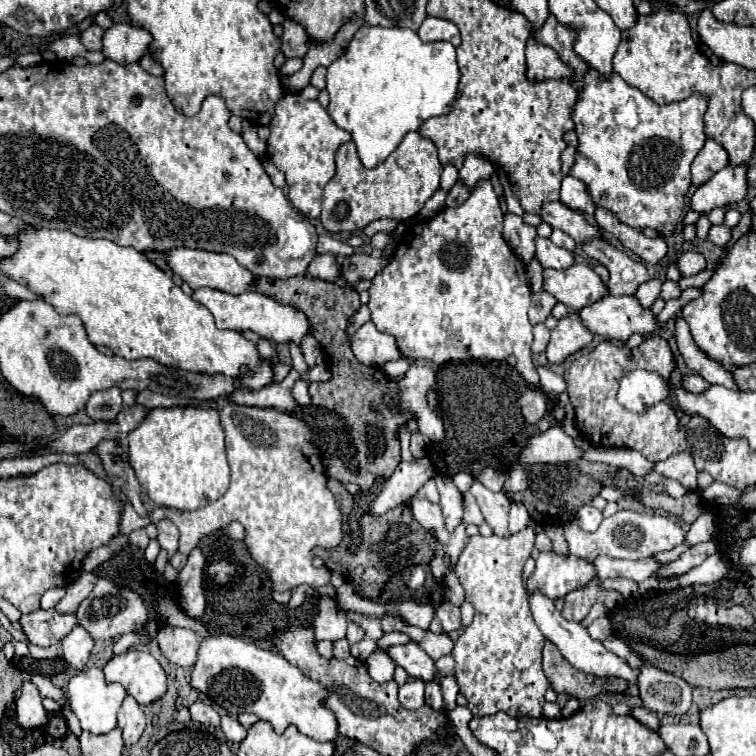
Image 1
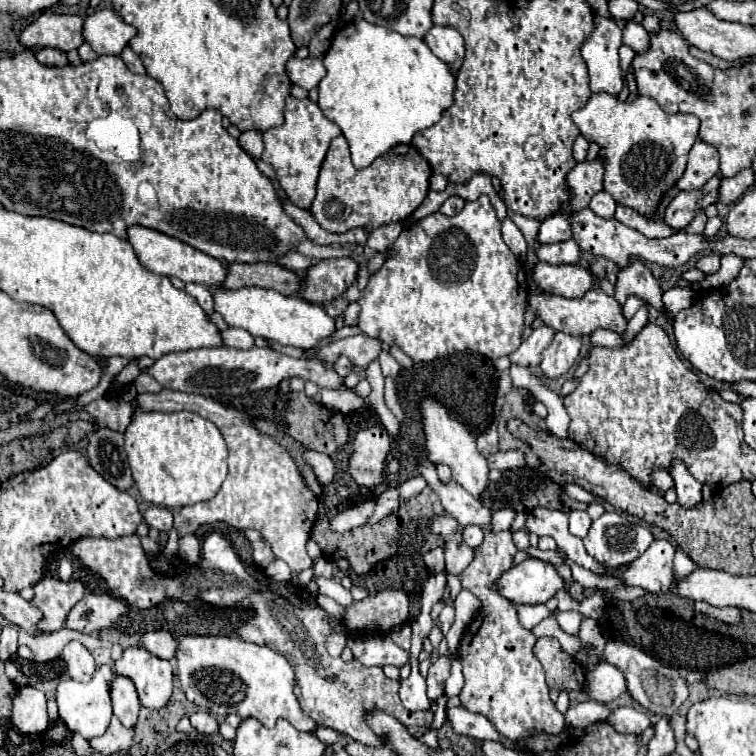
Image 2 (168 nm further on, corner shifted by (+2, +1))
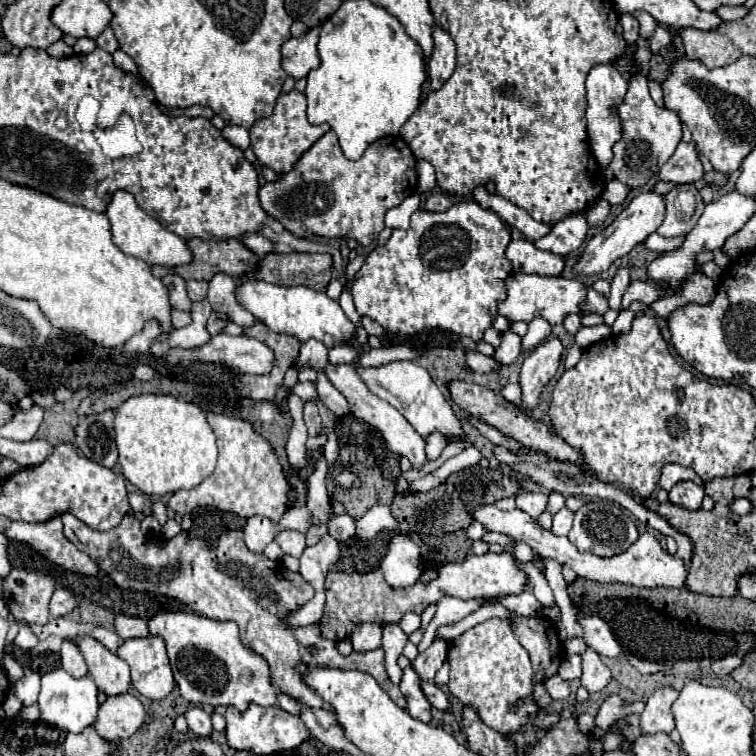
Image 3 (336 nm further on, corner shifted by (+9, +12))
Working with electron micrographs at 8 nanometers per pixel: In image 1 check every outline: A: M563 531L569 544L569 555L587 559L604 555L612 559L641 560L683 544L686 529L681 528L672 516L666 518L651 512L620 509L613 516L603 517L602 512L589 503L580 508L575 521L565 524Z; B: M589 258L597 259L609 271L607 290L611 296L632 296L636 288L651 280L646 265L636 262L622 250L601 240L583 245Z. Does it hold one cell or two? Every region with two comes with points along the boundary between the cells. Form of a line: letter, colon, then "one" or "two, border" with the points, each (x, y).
A: two, border (603, 517), (599, 526), (593, 531), (581, 529), (575, 521)
B: one

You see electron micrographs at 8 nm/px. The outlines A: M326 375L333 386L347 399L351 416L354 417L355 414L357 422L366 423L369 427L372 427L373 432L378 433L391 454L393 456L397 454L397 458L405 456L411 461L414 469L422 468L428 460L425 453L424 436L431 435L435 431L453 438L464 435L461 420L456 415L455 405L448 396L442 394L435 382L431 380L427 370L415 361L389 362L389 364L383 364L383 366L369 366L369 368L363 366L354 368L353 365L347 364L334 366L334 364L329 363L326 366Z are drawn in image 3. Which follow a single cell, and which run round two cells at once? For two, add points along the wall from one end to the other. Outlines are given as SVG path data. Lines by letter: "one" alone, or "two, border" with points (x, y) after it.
A: two, border (355, 368), (358, 377), (366, 387), (390, 403), (423, 437)

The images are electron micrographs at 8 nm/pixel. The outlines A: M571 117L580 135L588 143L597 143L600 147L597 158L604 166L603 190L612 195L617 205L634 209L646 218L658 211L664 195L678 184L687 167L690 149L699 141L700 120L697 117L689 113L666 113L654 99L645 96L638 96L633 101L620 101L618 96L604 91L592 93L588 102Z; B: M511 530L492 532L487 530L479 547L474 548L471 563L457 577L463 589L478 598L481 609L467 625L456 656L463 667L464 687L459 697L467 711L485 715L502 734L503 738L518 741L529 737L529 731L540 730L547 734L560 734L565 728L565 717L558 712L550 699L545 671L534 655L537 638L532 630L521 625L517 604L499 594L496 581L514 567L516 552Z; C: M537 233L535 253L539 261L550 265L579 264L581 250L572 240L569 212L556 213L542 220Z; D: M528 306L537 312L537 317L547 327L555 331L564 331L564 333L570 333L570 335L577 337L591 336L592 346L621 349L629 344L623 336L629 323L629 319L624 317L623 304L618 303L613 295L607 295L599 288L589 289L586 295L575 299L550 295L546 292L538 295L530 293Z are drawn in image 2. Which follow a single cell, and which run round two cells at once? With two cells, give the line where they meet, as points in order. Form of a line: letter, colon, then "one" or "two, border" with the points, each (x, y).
A: one
B: one
C: two, border (571, 238), (560, 242), (541, 242), (538, 244)
D: two, border (622, 334), (606, 328), (597, 328), (591, 335)

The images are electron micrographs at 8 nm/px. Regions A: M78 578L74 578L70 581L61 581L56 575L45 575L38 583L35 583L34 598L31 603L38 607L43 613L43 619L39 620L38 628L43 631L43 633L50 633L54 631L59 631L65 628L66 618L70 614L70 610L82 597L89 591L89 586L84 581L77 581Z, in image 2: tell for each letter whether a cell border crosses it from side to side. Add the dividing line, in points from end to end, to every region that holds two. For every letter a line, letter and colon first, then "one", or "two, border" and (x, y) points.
A: one

